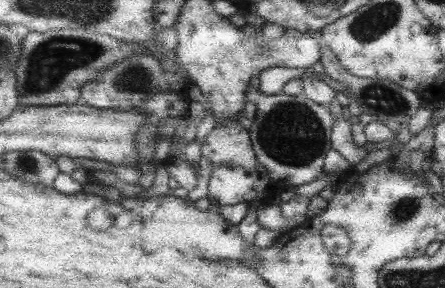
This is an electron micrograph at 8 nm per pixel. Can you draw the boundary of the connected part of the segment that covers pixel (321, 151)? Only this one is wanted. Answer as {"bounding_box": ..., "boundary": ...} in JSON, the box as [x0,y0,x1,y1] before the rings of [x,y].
{"bounding_box":[246,93,334,185],"boundary":[[[258,93],[250,99],[250,103],[254,103],[256,110],[253,118],[246,123],[246,130],[249,133],[249,140],[256,161],[266,170],[267,177],[272,182],[281,182],[286,185],[310,183],[320,178],[323,159],[331,149],[329,137],[334,119],[328,109],[306,99],[302,94],[268,96]]]}

